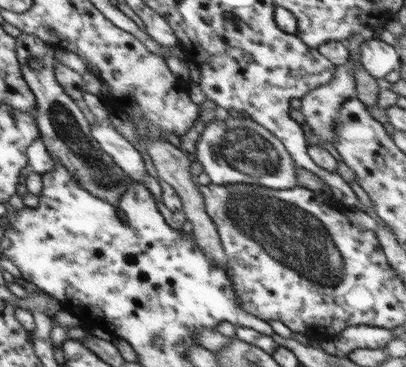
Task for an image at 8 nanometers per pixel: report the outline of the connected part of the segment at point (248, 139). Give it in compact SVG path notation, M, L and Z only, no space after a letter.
M220 114L205 126L196 143L197 162L202 165L204 173L210 177L210 183L228 185L235 183L260 185L271 190L291 190L298 185L296 182L296 165L287 152L283 142L264 128L260 123L249 117L234 118L232 114Z

